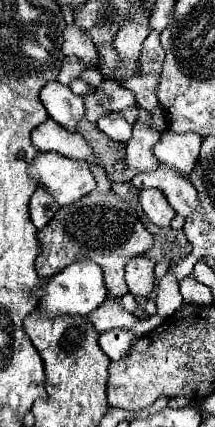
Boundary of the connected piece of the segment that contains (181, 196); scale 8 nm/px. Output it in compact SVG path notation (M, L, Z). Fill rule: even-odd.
M159 165L155 171L145 171L133 177L131 181L137 189L149 189L157 187L165 193L169 205L183 217L189 217L189 213L197 211L197 191L191 185L191 181L171 169L169 165Z

